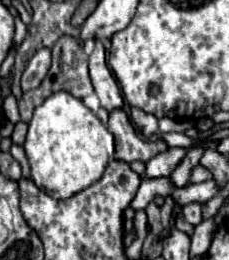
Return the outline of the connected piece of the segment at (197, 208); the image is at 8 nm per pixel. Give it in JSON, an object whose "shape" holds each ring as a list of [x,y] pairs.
{"shape":[[[201,204],[183,206],[183,214],[185,214],[185,220],[187,220],[191,226],[197,226],[197,224],[201,222]]]}

